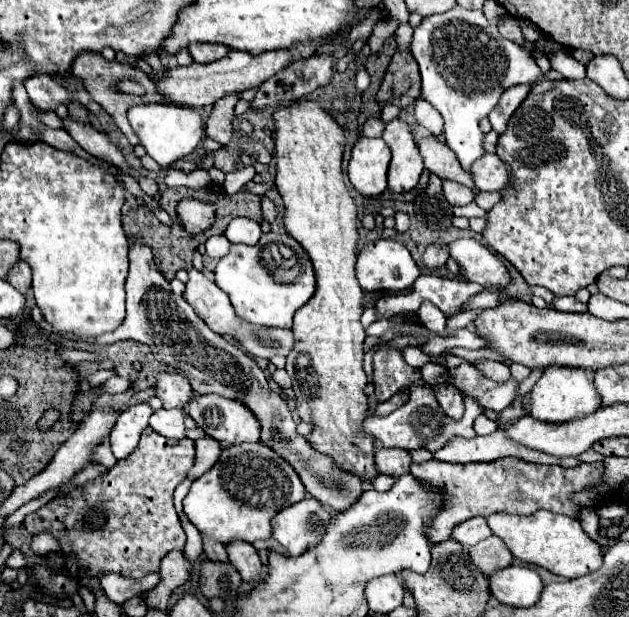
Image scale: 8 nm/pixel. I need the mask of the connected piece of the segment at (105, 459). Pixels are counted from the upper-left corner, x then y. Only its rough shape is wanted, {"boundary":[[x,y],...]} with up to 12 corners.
{"boundary":[[109,437],[95,448],[91,461],[107,469],[118,460],[109,445]]}

